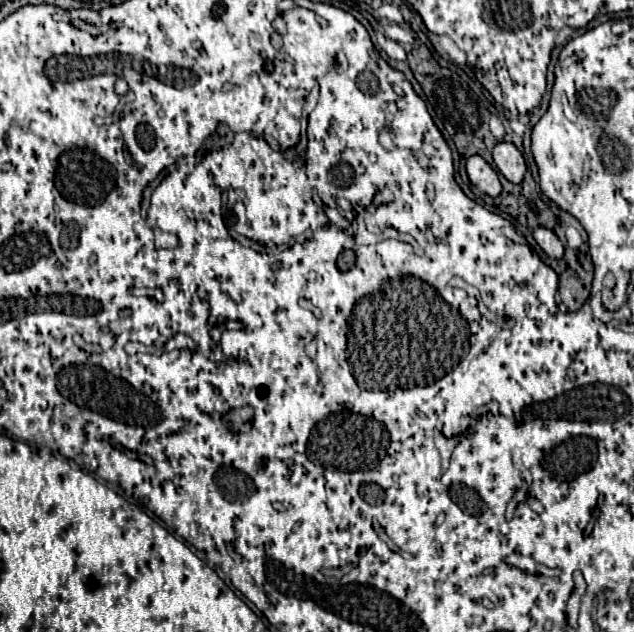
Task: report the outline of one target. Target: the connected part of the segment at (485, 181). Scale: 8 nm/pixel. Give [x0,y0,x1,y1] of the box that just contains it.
[466,155,502,197]

